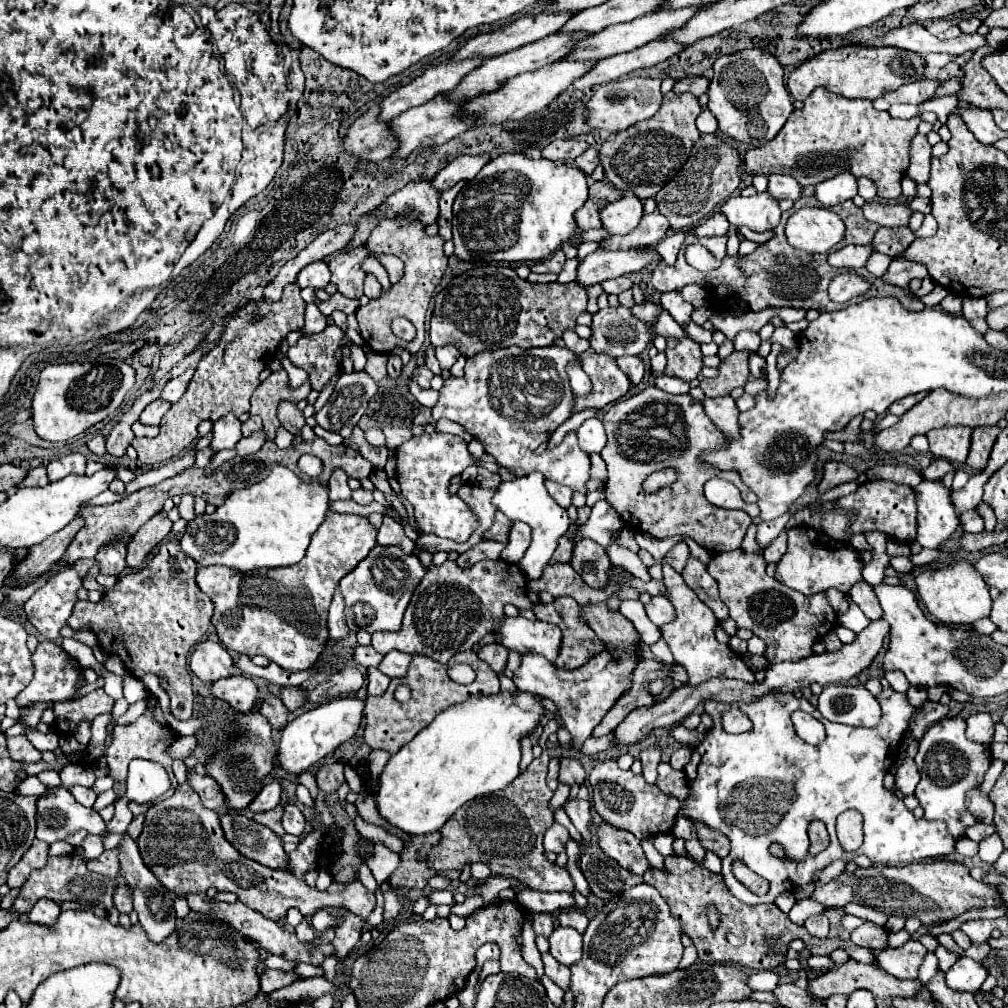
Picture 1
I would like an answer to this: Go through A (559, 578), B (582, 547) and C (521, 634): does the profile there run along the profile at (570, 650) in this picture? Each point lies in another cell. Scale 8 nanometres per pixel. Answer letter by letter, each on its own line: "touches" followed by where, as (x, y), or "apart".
A: touches (570, 596)
B: apart
C: touches (559, 634)

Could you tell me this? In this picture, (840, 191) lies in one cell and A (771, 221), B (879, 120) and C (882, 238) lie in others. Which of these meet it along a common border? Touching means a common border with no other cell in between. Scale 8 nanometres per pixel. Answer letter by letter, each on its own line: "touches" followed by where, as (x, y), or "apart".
A: apart
B: touches (837, 174)
C: apart

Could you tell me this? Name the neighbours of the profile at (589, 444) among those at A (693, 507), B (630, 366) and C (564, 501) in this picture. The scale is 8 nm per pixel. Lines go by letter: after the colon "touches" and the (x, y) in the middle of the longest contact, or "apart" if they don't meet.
A: touches (605, 434)
B: apart
C: apart

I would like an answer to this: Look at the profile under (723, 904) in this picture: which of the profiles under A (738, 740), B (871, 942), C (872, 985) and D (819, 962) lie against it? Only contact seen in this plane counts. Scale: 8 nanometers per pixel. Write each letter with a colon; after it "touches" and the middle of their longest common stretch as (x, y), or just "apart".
A: touches (739, 899)
B: touches (861, 946)
C: touches (861, 962)
D: touches (820, 955)

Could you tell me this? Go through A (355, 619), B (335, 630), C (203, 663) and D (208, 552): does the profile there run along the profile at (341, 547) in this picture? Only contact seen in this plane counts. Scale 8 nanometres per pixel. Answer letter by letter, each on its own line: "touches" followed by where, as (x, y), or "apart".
A: touches (354, 567)
B: touches (326, 617)
C: touches (223, 645)
D: touches (271, 567)

